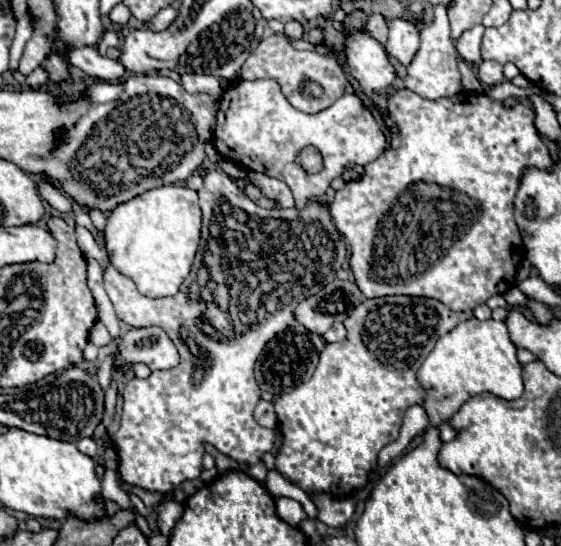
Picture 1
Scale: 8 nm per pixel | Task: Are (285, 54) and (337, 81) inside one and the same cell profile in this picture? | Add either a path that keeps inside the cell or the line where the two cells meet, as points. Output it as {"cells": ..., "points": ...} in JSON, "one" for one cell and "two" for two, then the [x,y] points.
{"cells":"one","points":[[310,72]]}

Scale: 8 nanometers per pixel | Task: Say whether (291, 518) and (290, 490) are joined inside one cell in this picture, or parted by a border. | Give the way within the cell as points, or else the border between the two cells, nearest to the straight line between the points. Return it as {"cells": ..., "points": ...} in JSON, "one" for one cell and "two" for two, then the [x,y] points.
{"cells":"two","points":[[275,499],[279,497],[290,497],[291,499],[296,499],[297,501],[299,501],[299,503],[301,503],[303,509],[307,512],[308,518]]}

